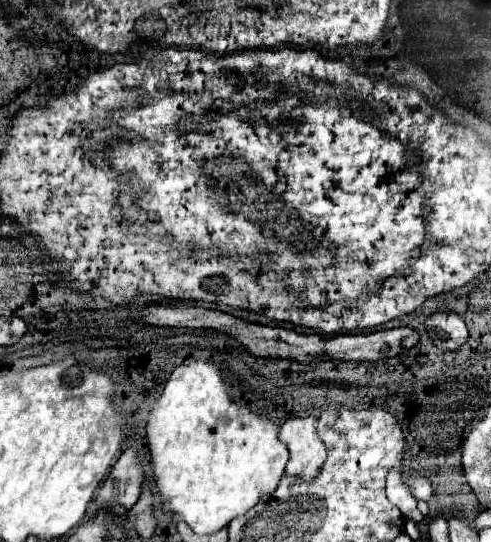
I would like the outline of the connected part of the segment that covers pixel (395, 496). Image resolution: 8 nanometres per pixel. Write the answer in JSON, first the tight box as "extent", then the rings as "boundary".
{"extent":[386,471,428,523],"boundary":[[[392,471],[388,475],[388,485],[386,485],[386,495],[388,499],[404,513],[406,519],[412,519],[414,523],[424,523],[428,521],[426,515],[422,515],[418,509],[416,509],[416,499],[412,497],[412,493],[408,491],[408,487],[404,485],[402,477],[398,471]]]}

